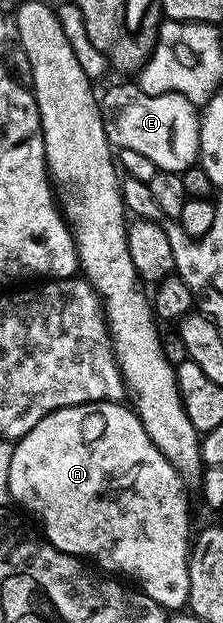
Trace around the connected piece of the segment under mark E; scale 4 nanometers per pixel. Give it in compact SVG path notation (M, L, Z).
M140 84L113 85L99 97L103 131L107 131L110 146L127 151L139 151L155 163L163 173L180 173L198 164L201 155L201 118L198 106L183 95L164 93L147 95Z

